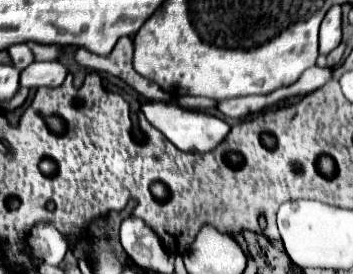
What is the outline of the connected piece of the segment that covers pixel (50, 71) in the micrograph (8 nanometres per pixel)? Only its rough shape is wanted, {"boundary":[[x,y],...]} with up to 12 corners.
{"boundary":[[34,61],[20,85],[58,87],[68,69],[58,61]]}

